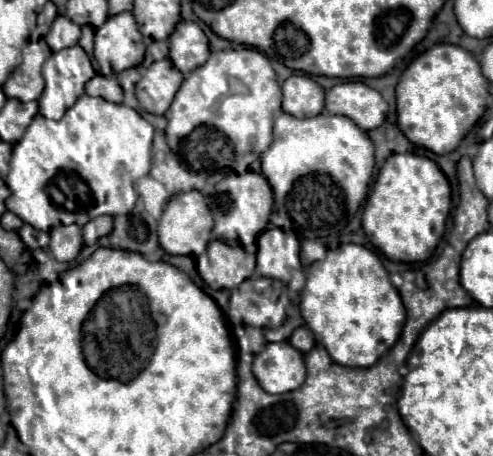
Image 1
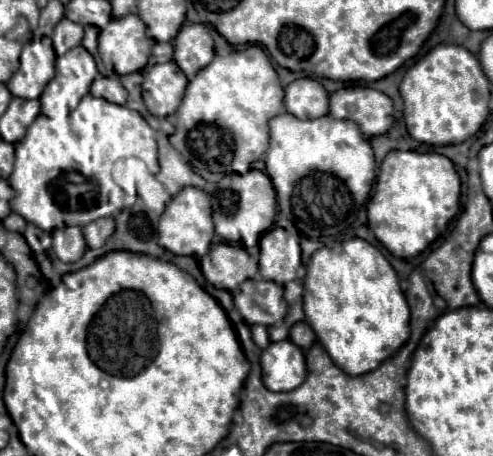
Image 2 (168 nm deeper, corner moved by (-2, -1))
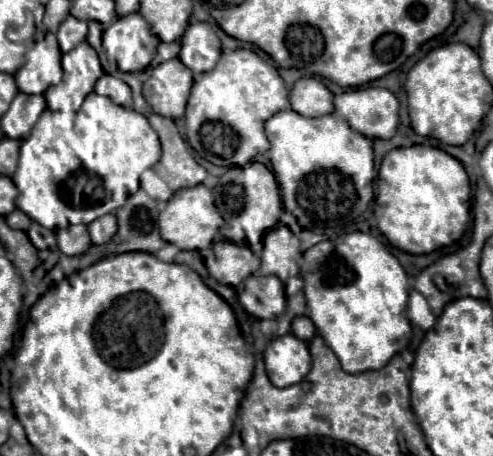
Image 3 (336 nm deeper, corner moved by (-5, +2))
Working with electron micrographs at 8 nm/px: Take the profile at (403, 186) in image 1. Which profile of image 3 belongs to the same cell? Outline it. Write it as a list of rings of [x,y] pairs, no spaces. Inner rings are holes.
[[[410,146],[390,150],[378,170],[378,192],[374,200],[374,216],[380,232],[388,242],[410,254],[430,254],[438,248],[452,246],[468,230],[472,215],[470,207],[470,180],[464,166],[450,154],[432,146]]]

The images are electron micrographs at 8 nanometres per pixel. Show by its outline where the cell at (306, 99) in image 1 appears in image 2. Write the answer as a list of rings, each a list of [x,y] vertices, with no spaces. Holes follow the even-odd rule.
[[[309,77],[295,79],[285,89],[285,107],[291,115],[299,119],[315,119],[323,117],[329,111],[329,93],[321,83]]]

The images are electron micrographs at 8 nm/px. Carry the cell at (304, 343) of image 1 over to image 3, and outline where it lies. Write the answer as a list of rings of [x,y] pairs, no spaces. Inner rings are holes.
[[[296,316],[292,320],[292,332],[300,338],[300,340],[312,340],[312,336],[316,334],[316,328],[312,324],[312,320],[308,316]]]

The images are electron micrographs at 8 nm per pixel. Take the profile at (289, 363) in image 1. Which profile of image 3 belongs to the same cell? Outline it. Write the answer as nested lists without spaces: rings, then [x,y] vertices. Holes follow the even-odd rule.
[[[294,334],[274,338],[264,350],[264,364],[274,386],[286,388],[298,384],[310,370],[308,344]]]

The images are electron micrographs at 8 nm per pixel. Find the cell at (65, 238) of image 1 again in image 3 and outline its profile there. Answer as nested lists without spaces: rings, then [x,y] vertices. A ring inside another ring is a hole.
[[[68,226],[66,230],[58,230],[58,248],[66,256],[84,254],[92,246],[86,226]]]

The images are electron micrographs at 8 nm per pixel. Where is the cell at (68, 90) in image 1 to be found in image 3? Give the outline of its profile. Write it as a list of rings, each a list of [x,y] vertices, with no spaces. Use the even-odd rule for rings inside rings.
[[[88,42],[78,44],[74,50],[62,56],[64,78],[58,86],[50,86],[44,92],[50,110],[76,112],[84,98],[94,90],[96,80],[104,74],[98,54]]]

